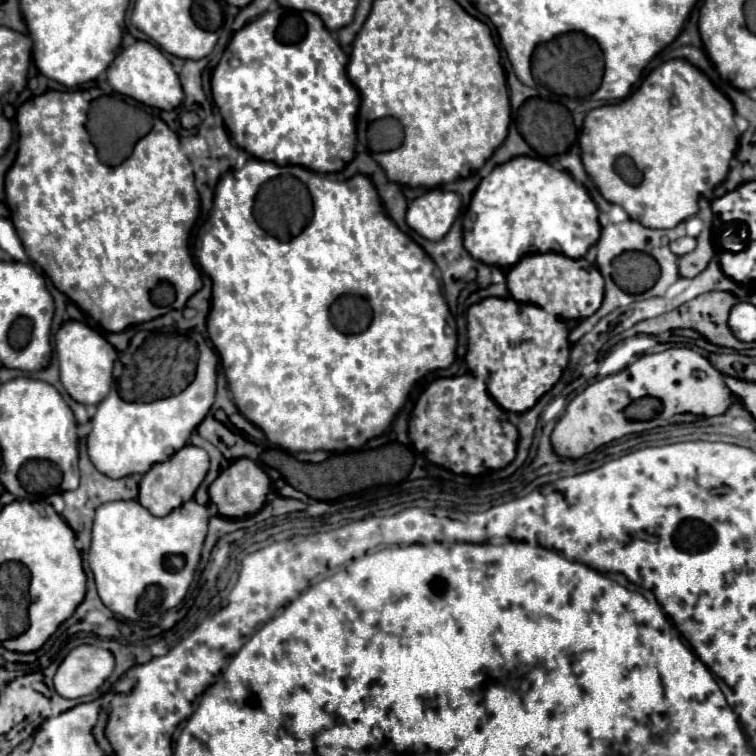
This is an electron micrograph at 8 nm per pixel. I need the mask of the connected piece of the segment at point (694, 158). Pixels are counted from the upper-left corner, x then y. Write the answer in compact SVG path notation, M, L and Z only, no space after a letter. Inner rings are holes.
M670 59L662 67L656 67L652 73L648 73L642 85L632 93L632 97L620 103L592 109L586 115L580 133L582 163L602 197L610 203L622 205L632 219L638 219L644 227L650 229L672 229L686 217L696 215L700 193L712 191L718 183L726 179L730 159L734 157L736 147L738 147L738 131L734 125L734 107L730 99L724 97L712 85L712 81L700 69L690 65L686 59ZM672 97L678 99L676 105L670 103ZM616 169L628 183L638 183L638 185L628 185L616 173Z

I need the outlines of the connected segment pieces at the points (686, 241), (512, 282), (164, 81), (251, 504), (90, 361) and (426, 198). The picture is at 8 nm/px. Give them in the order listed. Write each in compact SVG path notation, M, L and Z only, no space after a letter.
M680 237L680 239L676 239L676 241L670 243L670 249L672 249L678 257L690 253L694 247L696 247L696 239L694 239L694 237Z
M534 253L516 263L508 275L510 297L520 303L534 303L558 319L584 319L596 313L604 297L604 279L586 259L570 259L560 253Z
M136 41L134 45L122 49L116 59L112 61L112 65L106 71L108 75L108 83L112 85L114 91L128 95L148 107L158 107L158 109L176 109L184 97L182 93L182 85L180 79L172 67L172 63L162 55L162 51L148 43L148 41Z
M236 459L230 463L228 469L224 469L216 481L210 485L210 501L218 507L218 513L224 517L246 517L246 515L254 515L258 513L264 503L266 503L266 495L270 491L270 479L268 475L252 461L252 459Z
M66 321L54 335L58 363L60 363L60 381L68 395L84 405L96 405L108 393L112 385L112 367L116 359L116 349L92 327L80 321Z
M430 189L408 205L406 223L424 239L438 241L452 227L460 211L460 195L444 189Z

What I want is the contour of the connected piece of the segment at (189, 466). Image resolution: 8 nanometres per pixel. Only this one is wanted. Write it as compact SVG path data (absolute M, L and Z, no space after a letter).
M186 445L182 447L176 455L172 455L168 461L164 463L156 463L140 481L140 493L138 493L138 501L142 507L146 507L152 515L156 517L166 517L172 509L180 507L182 503L186 503L188 499L194 497L198 485L202 483L202 479L206 477L208 471L208 453L200 447L194 445Z

